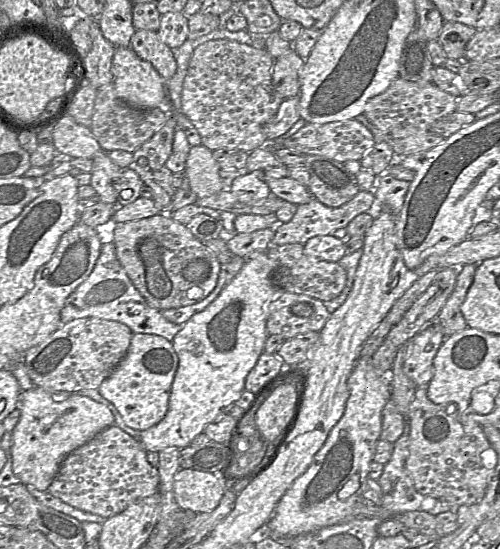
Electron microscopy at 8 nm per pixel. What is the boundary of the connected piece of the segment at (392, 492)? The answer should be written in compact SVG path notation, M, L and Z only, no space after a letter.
M408 419L404 432L394 442L390 460L384 465L383 473L377 479L383 491L382 506L392 514L407 511L424 511L434 516L446 511L456 511L447 502L419 493L406 469L409 454L410 424Z

